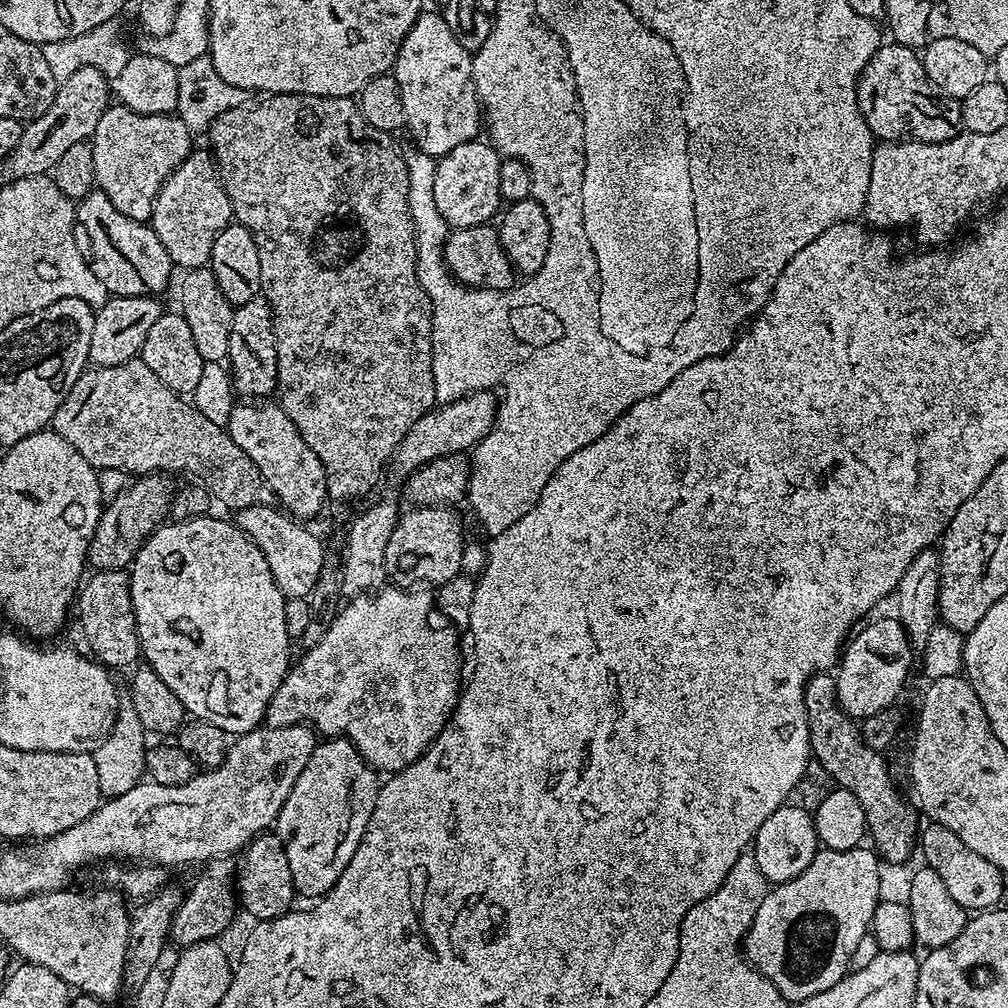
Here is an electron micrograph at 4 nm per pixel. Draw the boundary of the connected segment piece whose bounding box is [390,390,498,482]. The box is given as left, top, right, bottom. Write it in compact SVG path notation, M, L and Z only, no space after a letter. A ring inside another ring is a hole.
M495 391L469 392L461 400L455 400L449 404L440 404L435 410L418 418L414 426L402 438L398 450L390 461L390 472L397 476L400 482L408 479L410 473L426 466L432 460L440 456L450 456L454 452L467 453L475 449L481 440L490 434L490 430L496 425L496 411L498 409L498 396Z

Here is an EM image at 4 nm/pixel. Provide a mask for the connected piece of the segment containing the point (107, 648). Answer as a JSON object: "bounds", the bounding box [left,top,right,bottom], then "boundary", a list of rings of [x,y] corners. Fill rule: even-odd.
{"bounds":[74,568,141,670],"boundary":[[[102,568],[93,571],[79,589],[74,601],[74,612],[75,615],[76,612],[80,615],[78,628],[82,633],[82,640],[88,643],[87,651],[105,668],[128,670],[141,659],[140,639],[134,618],[134,602],[130,594],[130,576],[125,569]]]}

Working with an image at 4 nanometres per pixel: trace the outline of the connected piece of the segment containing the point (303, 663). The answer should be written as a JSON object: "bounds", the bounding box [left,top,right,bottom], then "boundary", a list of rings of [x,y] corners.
{"bounds":[266,586,462,774],"boundary":[[[384,586],[379,589],[375,594],[356,594],[351,597],[352,600],[343,605],[337,611],[336,615],[331,617],[328,629],[324,632],[324,637],[318,641],[313,648],[307,649],[306,654],[308,656],[304,656],[300,661],[293,663],[291,667],[289,667],[288,672],[284,676],[284,680],[278,686],[278,690],[274,690],[274,698],[268,704],[268,715],[266,717],[266,724],[269,728],[292,728],[295,724],[306,724],[311,726],[321,737],[324,738],[343,738],[345,740],[349,740],[353,746],[358,750],[358,754],[362,757],[365,762],[367,762],[369,768],[376,769],[377,773],[380,774],[395,774],[397,772],[401,772],[406,766],[410,766],[415,760],[424,754],[424,751],[427,750],[431,744],[436,740],[436,735],[439,734],[444,729],[445,722],[448,721],[450,717],[452,717],[452,712],[456,709],[456,701],[460,699],[460,693],[462,691],[462,679],[460,680],[460,648],[456,643],[459,642],[461,633],[458,631],[455,624],[451,624],[446,617],[434,614],[434,596],[431,591],[425,590],[423,587],[408,587],[408,586],[391,586],[392,588],[388,588],[389,586]]]}

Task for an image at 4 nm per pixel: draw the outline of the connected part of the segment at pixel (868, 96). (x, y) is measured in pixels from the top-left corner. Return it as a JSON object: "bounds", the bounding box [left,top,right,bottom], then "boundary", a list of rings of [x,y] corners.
{"bounds":[857,42,964,144],"boundary":[[[895,42],[881,43],[877,52],[866,62],[857,82],[857,102],[866,126],[873,137],[880,142],[899,142],[907,138],[921,140],[927,144],[941,144],[959,136],[964,128],[961,101],[937,91],[937,88],[931,84],[917,49],[907,48]]]}

